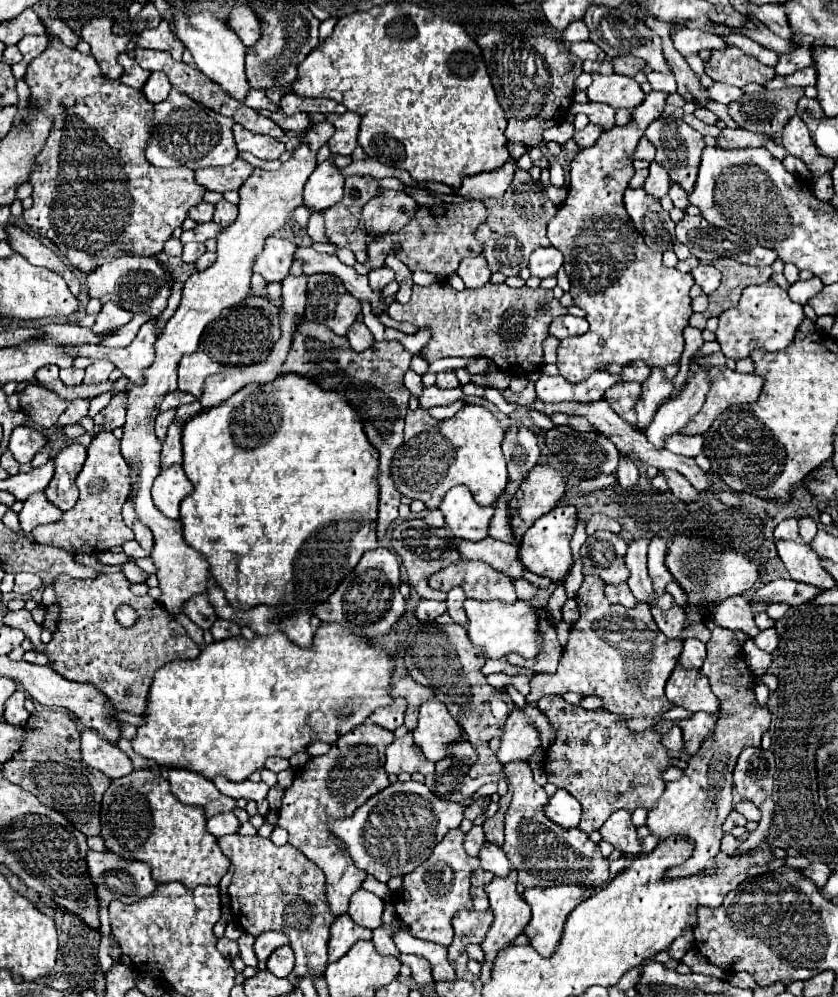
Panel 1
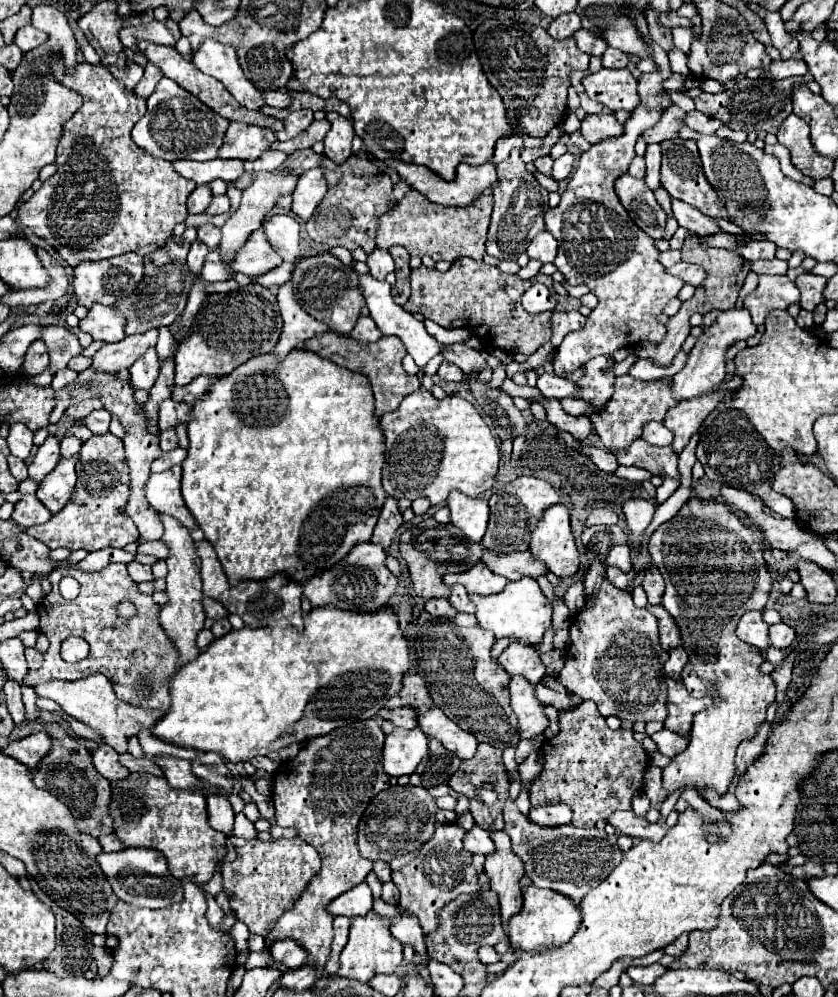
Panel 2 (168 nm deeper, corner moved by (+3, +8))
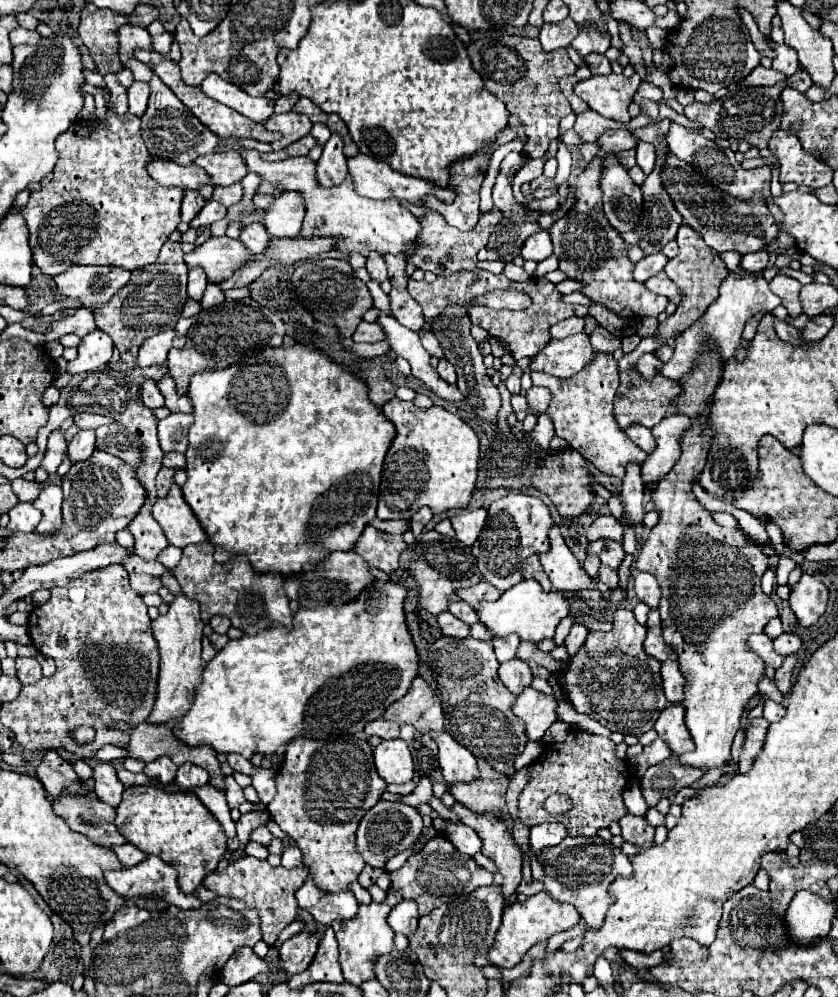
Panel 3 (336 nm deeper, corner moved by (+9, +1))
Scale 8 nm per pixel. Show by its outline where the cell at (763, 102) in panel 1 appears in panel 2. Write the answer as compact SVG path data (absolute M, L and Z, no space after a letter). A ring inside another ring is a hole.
M796 76L784 78L784 80L768 80L768 78L758 78L758 80L740 80L732 90L720 92L720 94L706 94L702 92L694 104L698 112L704 112L712 118L722 120L730 130L744 130L744 132L776 132L780 124L792 114L792 86L798 82Z

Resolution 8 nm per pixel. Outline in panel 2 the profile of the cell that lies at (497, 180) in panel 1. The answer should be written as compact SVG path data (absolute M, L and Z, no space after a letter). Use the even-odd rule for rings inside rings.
M386 162L388 168L396 170L400 174L400 178L404 182L410 184L410 188L418 190L420 194L424 194L426 198L430 198L436 204L442 206L468 206L470 202L474 202L480 194L488 192L494 184L496 184L496 166L492 162L482 164L482 166L470 166L470 164L460 164L456 178L452 182L442 180L438 174L434 174L432 170L428 170L426 166L418 166L418 164L406 164L406 162Z

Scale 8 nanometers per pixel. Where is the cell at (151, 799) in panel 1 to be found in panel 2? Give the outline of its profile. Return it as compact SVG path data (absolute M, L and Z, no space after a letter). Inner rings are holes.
M134 772L126 780L112 782L112 792L114 796L110 804L110 816L114 818L114 834L126 846L160 850L168 858L170 872L176 878L190 878L196 884L206 884L212 878L214 866L226 856L226 836L208 826L204 794L198 790L176 790L168 786L166 778L156 778L146 772Z

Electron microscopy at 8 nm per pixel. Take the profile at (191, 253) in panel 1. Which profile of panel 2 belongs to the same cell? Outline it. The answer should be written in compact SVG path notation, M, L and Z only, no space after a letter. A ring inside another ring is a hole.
M196 240L196 242L192 244L190 252L188 252L188 268L190 268L196 276L200 276L200 274L202 274L206 254L208 254L208 246L206 246L206 244L202 244L200 240Z

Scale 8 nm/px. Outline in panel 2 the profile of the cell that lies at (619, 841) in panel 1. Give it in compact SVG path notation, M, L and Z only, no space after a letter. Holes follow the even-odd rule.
M632 810L628 812L614 812L608 822L620 830L622 834L628 834L632 838L638 840L652 840L652 842L660 842L662 836L666 834L666 828L660 824L650 824L644 816L636 816Z

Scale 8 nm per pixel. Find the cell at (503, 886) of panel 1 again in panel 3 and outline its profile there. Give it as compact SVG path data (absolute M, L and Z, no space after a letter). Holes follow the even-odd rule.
M454 805L452 811L460 817L460 821L468 827L472 827L478 837L482 839L482 853L494 861L498 867L498 873L504 877L502 883L502 895L508 901L512 893L516 893L520 879L522 879L522 853L514 845L510 833L506 831L506 825L500 817L490 817L490 813L474 813L466 809L464 805Z

